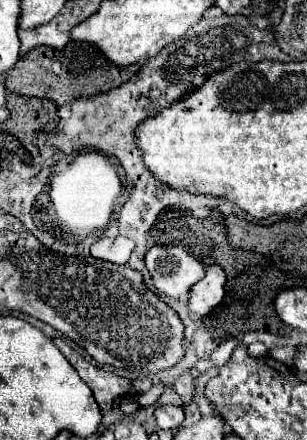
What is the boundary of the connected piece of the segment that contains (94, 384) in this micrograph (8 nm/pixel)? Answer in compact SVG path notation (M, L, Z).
M53 338L55 346L65 354L65 358L73 364L73 368L79 372L79 376L87 382L87 386L93 390L93 396L103 412L111 410L117 398L131 396L131 384L133 380L117 376L113 372L103 372L99 366L89 364L83 356L79 356L63 338Z

